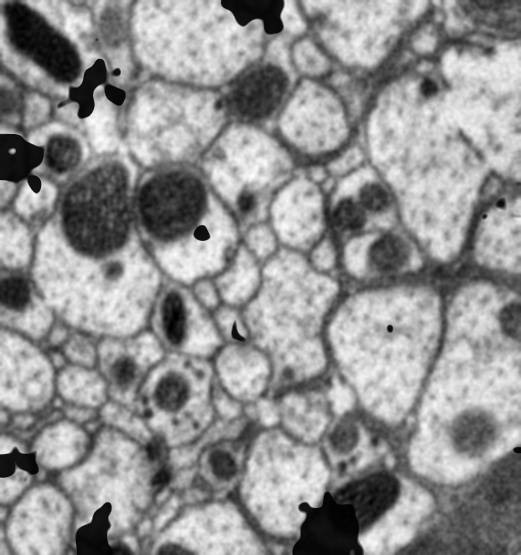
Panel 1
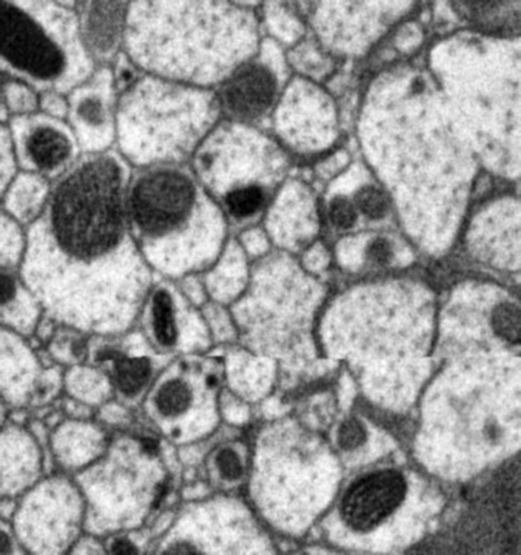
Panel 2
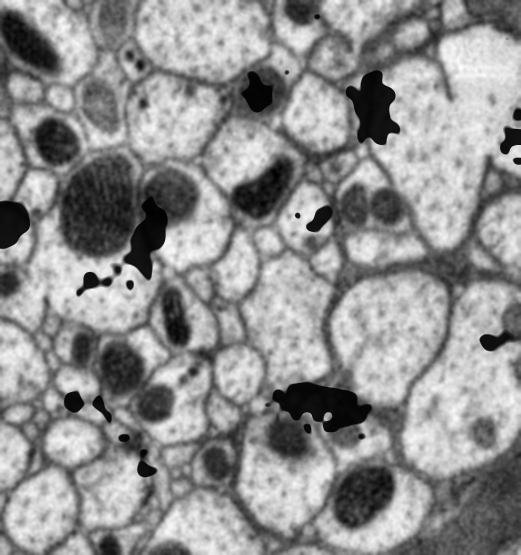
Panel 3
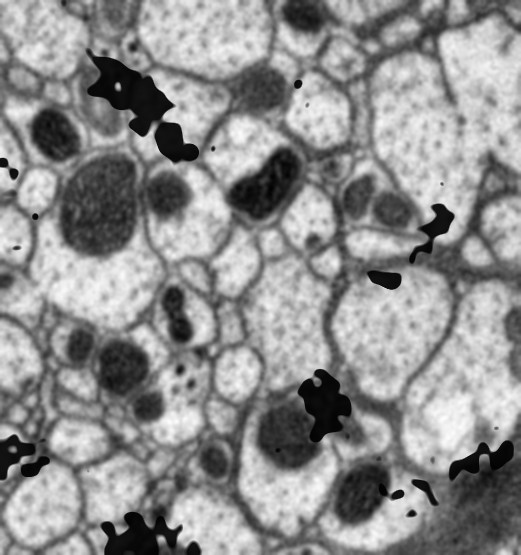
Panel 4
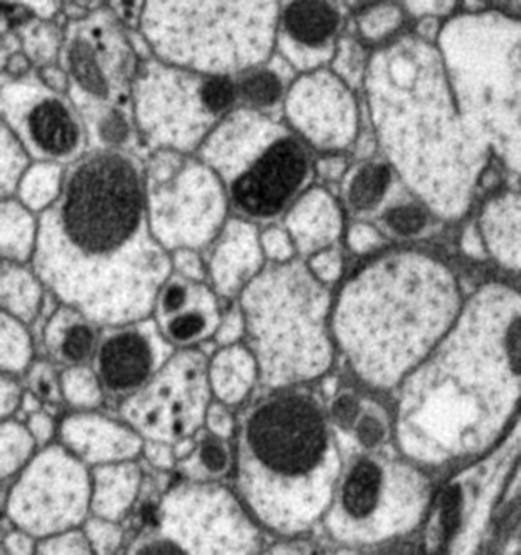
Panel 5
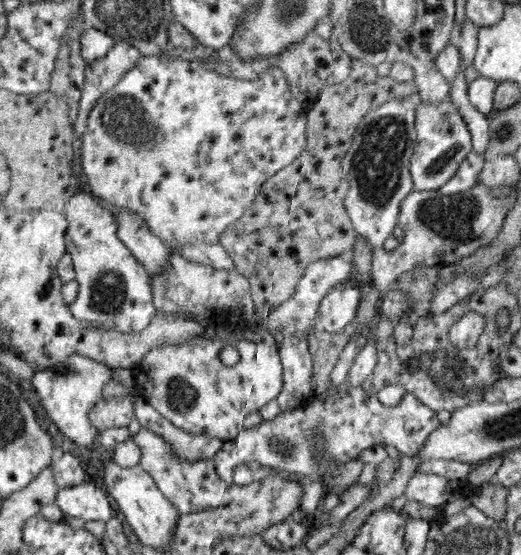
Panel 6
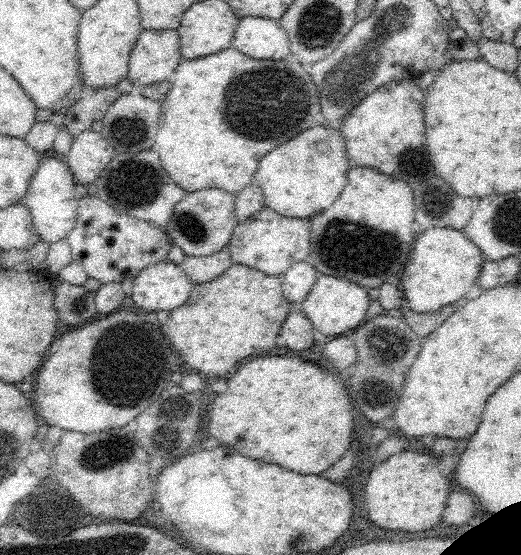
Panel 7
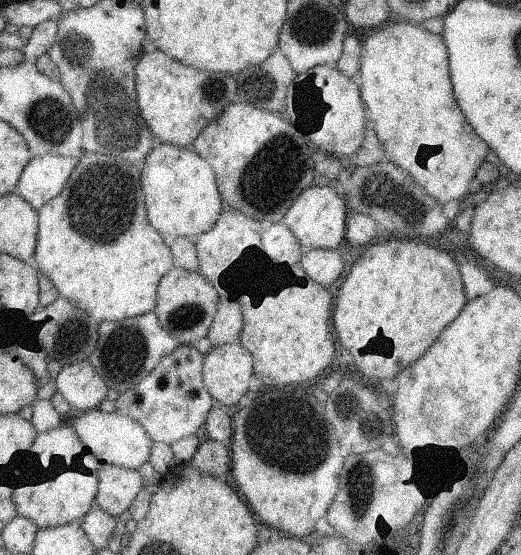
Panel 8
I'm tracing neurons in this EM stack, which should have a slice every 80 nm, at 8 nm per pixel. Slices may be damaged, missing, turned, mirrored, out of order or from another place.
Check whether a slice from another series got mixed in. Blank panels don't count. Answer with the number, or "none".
6

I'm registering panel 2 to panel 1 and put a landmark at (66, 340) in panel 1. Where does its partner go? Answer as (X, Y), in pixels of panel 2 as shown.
(57, 340)

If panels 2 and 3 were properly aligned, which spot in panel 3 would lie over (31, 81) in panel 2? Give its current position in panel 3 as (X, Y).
(40, 81)

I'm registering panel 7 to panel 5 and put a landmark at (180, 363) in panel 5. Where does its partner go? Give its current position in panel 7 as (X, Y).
(150, 238)

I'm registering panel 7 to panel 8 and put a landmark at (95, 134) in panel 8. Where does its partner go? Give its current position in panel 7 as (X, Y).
(326, 68)

